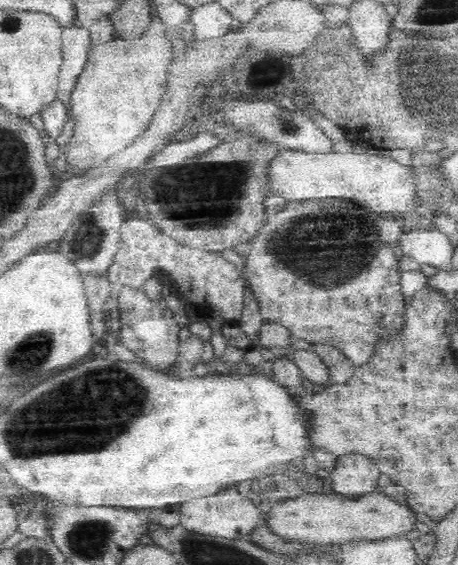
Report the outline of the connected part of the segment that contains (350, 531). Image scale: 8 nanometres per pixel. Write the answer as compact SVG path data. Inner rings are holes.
M372 491L348 497L331 495L300 495L286 499L264 515L279 535L289 539L302 539L321 545L342 545L354 540L380 540L401 534L410 534L418 525L418 513L406 502L396 501L386 493Z

